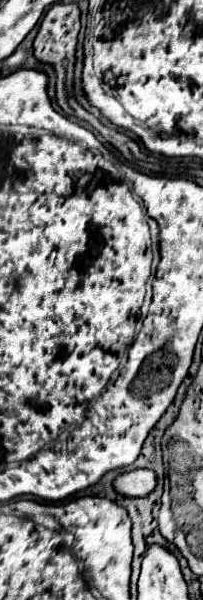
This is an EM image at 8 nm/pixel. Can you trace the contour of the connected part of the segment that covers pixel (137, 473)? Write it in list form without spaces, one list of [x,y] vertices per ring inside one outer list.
[[[134,469],[130,473],[124,473],[116,477],[114,489],[128,497],[144,497],[148,495],[156,485],[156,473],[150,469]]]

